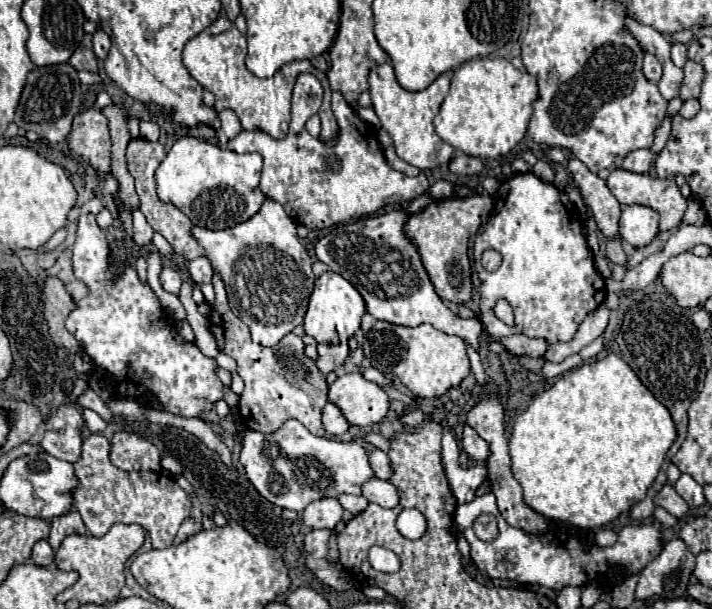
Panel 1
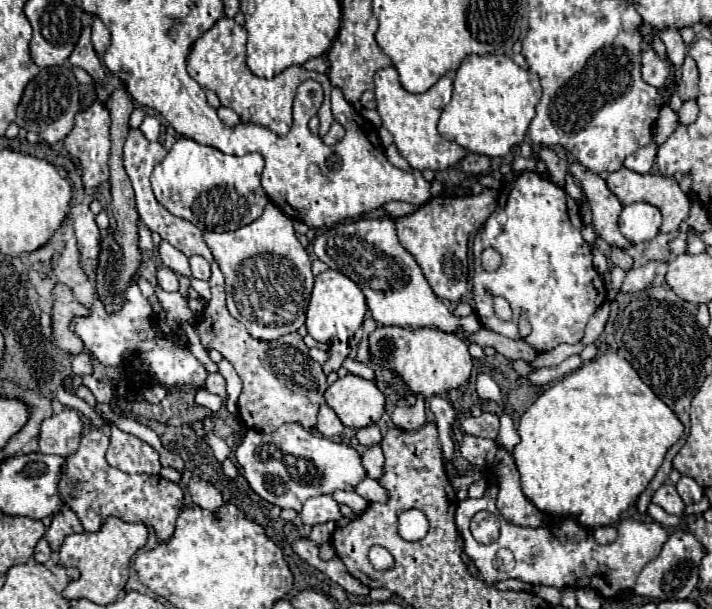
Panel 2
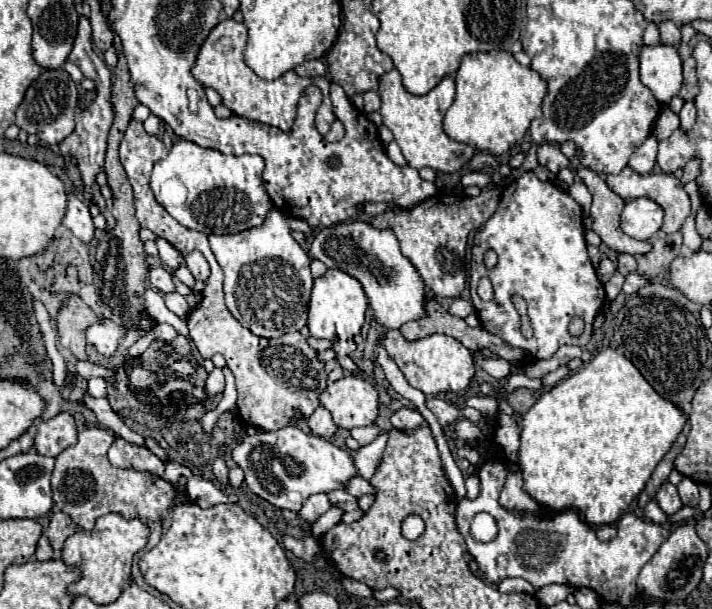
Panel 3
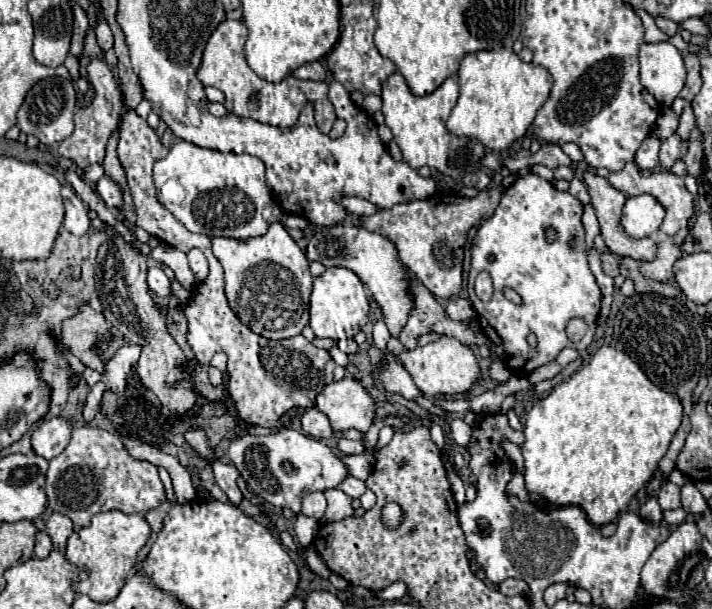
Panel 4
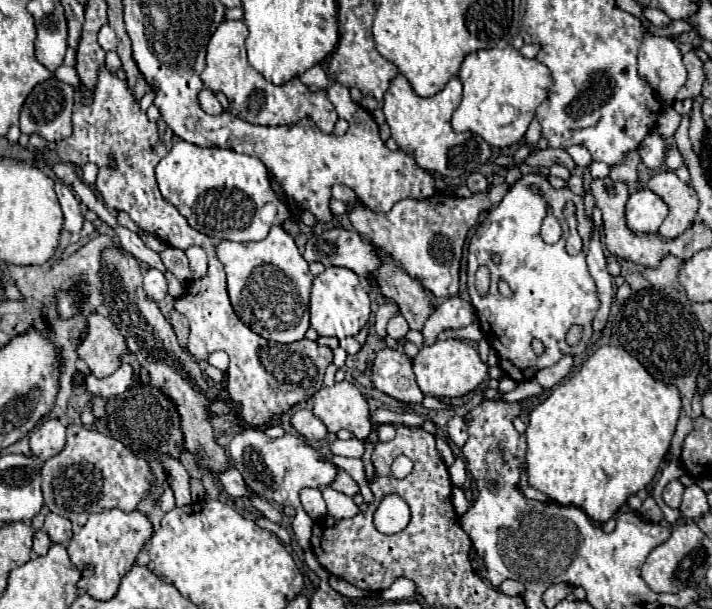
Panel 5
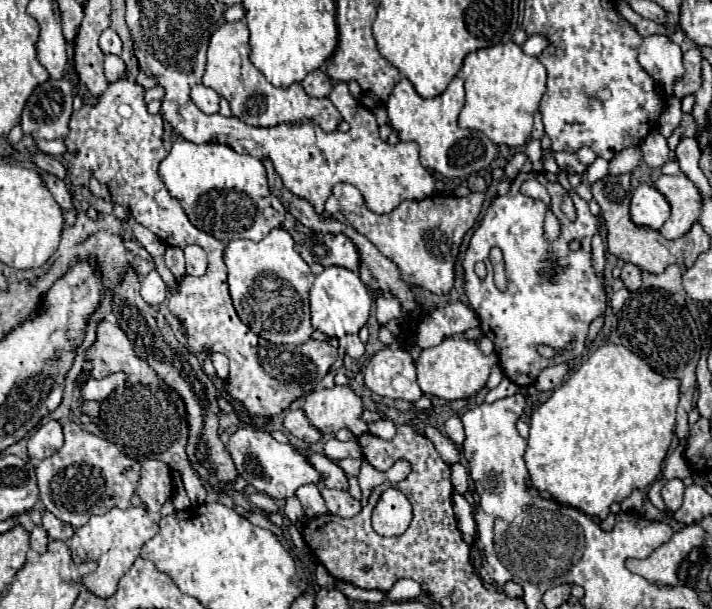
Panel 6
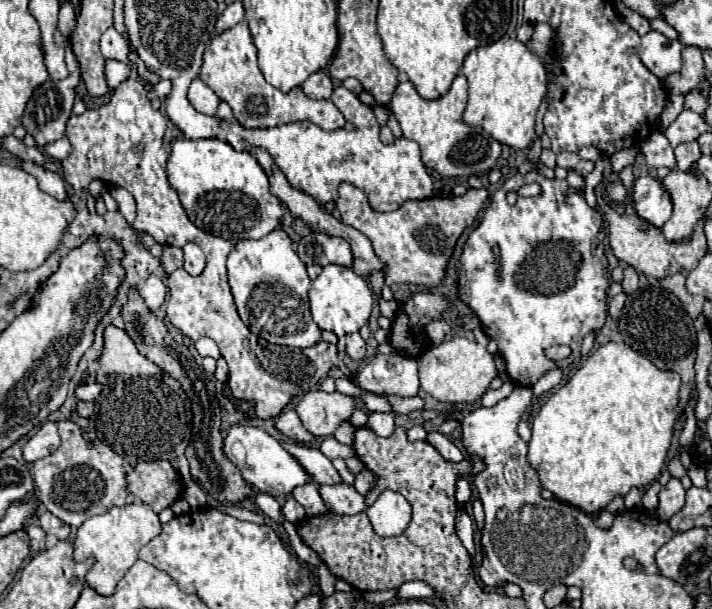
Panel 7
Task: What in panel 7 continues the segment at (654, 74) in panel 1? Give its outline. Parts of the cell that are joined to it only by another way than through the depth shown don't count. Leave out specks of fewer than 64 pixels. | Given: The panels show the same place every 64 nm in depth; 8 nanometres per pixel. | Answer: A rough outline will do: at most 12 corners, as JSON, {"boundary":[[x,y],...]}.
{"boundary":[[652,30],[638,56],[664,80],[682,66],[678,40]]}

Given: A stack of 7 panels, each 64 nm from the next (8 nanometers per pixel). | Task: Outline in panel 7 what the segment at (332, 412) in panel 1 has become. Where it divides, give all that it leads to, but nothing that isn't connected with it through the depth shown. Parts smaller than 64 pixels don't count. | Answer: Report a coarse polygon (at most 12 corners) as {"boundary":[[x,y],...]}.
{"boundary":[[294,410],[278,416],[276,430],[290,442],[308,444],[304,430]]}

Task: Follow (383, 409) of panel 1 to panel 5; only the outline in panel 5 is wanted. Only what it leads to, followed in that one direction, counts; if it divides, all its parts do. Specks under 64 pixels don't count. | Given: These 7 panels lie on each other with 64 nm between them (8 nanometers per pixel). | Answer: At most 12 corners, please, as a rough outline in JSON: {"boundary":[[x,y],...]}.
{"boundary":[[350,382],[318,390],[312,412],[328,432],[366,440],[368,404]]}

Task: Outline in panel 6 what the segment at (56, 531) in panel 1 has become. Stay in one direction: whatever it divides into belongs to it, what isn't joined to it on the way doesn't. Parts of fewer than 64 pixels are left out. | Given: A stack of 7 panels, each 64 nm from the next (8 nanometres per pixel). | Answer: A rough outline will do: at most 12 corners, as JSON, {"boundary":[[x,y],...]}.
{"boundary":[[44,512],[42,528],[54,540],[70,540],[70,524]]}

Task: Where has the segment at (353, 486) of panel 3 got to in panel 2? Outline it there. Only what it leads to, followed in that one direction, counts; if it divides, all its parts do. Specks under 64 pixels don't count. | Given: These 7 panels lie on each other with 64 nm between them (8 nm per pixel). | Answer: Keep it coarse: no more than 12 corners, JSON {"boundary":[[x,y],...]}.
{"boundary":[[364,478],[356,494],[368,502],[386,502],[386,490],[378,480]]}

